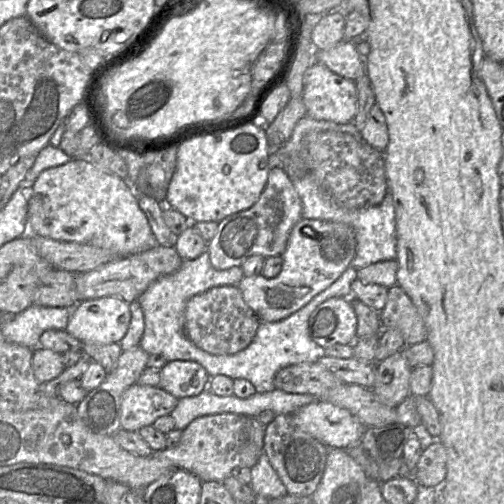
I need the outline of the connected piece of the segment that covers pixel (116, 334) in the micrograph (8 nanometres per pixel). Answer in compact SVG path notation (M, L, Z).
M116 297L79 302L72 310L66 331L81 343L119 343L131 321L129 303Z

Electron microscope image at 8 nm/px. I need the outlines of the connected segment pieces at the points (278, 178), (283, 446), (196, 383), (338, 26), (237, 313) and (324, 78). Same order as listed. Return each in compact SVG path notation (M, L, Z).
M274 163L258 201L252 207L227 216L218 223L216 234L206 248L212 266L216 270L226 270L241 266L252 255L265 258L282 255L291 229L301 218L301 200L283 167Z
M293 414L277 415L265 427L264 453L289 495L311 496L315 492L325 470L328 452L328 446L297 426Z
M175 360L160 369L162 389L178 399L197 396L209 388L211 376L195 361Z
M332 11L325 14L311 34L315 51L329 49L344 41L345 22L346 14L343 11Z
M219 286L192 297L186 306L185 330L190 340L214 355L236 354L247 348L261 320L247 305L237 286Z
M319 62L304 75L301 96L306 115L338 124L352 122L357 111L355 81L339 76Z

